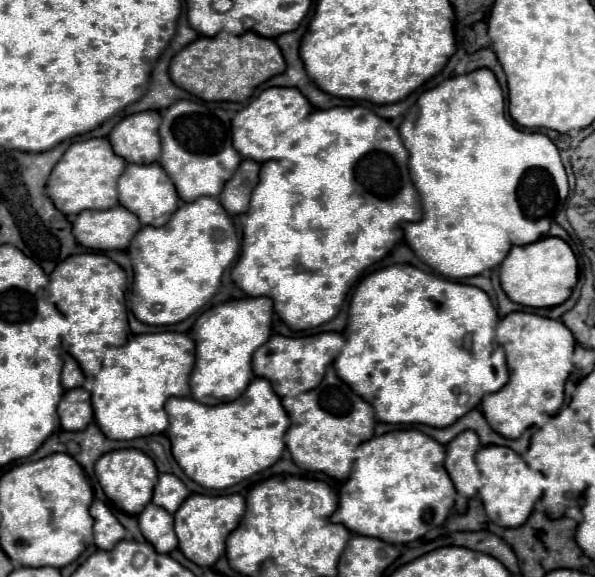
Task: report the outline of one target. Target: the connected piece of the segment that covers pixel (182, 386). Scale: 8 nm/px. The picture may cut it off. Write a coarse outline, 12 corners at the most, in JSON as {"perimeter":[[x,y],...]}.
{"perimeter":[[138,334],[104,346],[92,388],[100,430],[132,440],[168,428],[190,396],[192,338]]}

